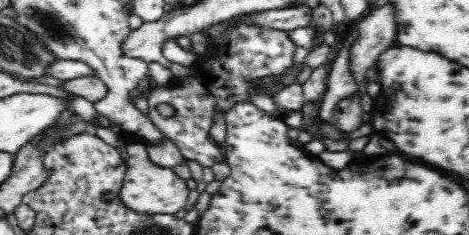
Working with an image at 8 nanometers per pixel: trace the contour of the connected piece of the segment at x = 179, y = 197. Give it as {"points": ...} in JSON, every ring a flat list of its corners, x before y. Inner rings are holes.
{"points":[[141,141,126,145,127,159,126,174,118,196,121,203,135,213,141,215,173,215,183,209,187,201,189,189,185,180,177,177,170,168,153,165,148,160,147,148]]}

